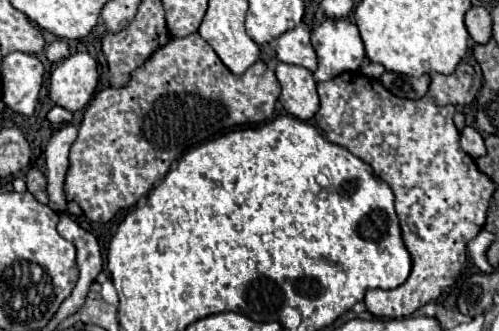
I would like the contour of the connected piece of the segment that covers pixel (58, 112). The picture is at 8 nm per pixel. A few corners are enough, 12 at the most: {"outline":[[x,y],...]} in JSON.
{"outline":[[53,107],[47,119],[53,125],[71,123],[73,113],[63,107]]}

